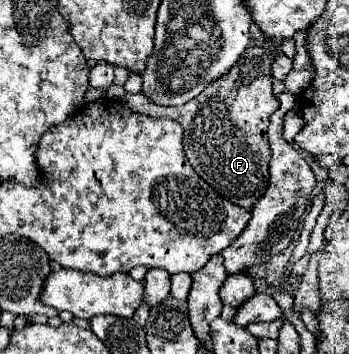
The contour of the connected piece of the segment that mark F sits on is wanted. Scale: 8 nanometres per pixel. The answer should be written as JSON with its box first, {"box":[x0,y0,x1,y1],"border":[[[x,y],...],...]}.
{"box":[123,47,279,209],"border":[[[247,47],[241,59],[231,67],[223,79],[207,85],[201,95],[179,107],[161,107],[145,99],[143,93],[123,97],[131,111],[151,117],[167,117],[185,127],[183,149],[191,167],[207,181],[219,195],[231,203],[251,209],[263,195],[269,181],[271,149],[267,141],[267,127],[271,115],[279,109],[279,101],[271,87],[271,53],[261,47]]]}

